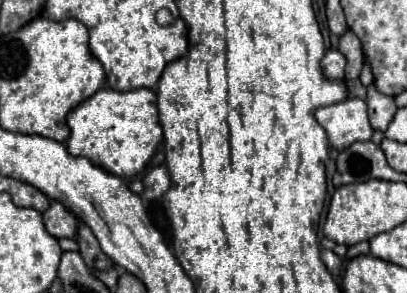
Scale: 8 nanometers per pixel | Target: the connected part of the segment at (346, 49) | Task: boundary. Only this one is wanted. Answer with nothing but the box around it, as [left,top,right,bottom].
[340,31,364,81]

